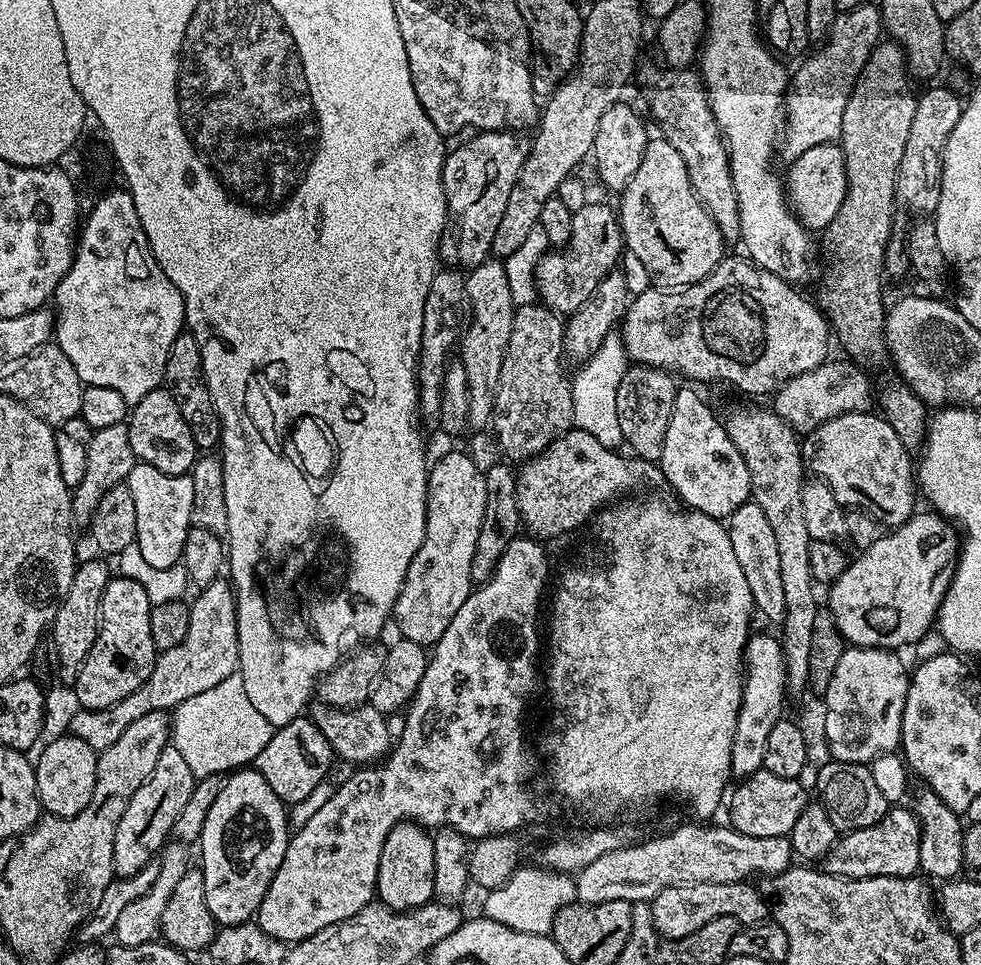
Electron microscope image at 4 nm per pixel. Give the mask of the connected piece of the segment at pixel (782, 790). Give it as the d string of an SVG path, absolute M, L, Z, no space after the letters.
M763 770L741 779L737 784L740 785L736 789L733 787L730 792L730 800L732 796L730 824L743 836L754 838L788 836L794 830L794 822L798 822L802 810L810 802L810 796L804 793L805 785L800 780L778 778L778 774L770 774Z

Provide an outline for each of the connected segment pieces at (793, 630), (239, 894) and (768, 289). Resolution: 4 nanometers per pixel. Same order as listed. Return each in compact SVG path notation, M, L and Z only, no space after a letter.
M748 403L752 404L740 404L723 413L722 423L730 442L738 446L738 454L742 454L746 470L750 470L751 499L762 506L778 542L779 569L782 570L785 594L785 618L778 639L786 662L787 695L800 698L808 688L810 642L814 638L814 614L818 611L818 588L810 570L812 532L806 530L806 517L802 510L802 486L806 479L802 440L797 429L787 424L771 407L759 408L756 405L759 403Z
M245 766L233 771L221 783L218 798L214 798L214 806L210 806L206 814L198 841L201 864L199 867L204 873L206 904L210 906L210 912L217 925L246 923L251 921L260 909L262 898L266 898L266 890L278 866L282 866L282 858L286 854L286 846L290 839L287 811L289 812L289 809L284 801L278 798L270 782L261 772L257 772L255 767Z
M725 255L710 275L684 288L648 286L645 292L637 296L635 293L622 319L629 361L663 368L677 377L689 376L692 380L725 380L728 384L737 384L752 398L775 393L784 381L825 363L829 355L830 327L821 305L807 300L799 287L778 278L778 274L770 274L770 270L740 256Z

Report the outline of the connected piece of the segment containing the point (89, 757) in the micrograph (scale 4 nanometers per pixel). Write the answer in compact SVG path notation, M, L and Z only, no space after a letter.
M71 734L60 736L42 748L40 757L34 760L36 795L40 798L41 809L49 816L77 816L94 794L98 753L82 738Z

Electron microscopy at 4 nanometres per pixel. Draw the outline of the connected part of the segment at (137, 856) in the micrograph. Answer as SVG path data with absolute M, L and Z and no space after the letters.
M169 746L162 750L162 754L158 754L158 766L152 771L150 778L146 778L146 782L138 786L134 798L130 798L130 806L126 806L126 814L122 814L122 822L118 822L116 827L114 866L117 877L138 874L138 870L157 859L158 853L173 835L182 814L182 806L190 802L190 794L196 788L197 779L176 748Z

